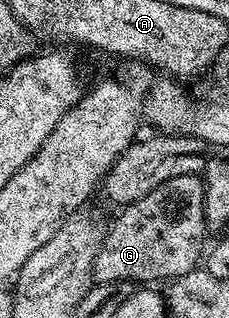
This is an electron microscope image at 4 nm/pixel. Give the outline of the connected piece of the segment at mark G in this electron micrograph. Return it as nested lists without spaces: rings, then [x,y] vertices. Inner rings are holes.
[[[200,174],[180,175],[179,177],[171,177],[171,181],[163,181],[163,185],[159,185],[155,189],[151,189],[151,193],[147,193],[147,197],[139,197],[139,201],[130,203],[120,208],[121,216],[113,223],[113,228],[107,231],[97,256],[95,257],[95,265],[93,266],[93,277],[98,283],[131,283],[134,285],[153,285],[156,279],[166,279],[172,281],[178,279],[179,276],[185,275],[189,271],[194,270],[202,262],[203,247],[201,251],[201,238],[207,232],[207,224],[205,222],[205,180]]]

